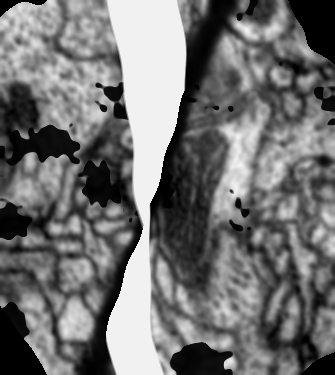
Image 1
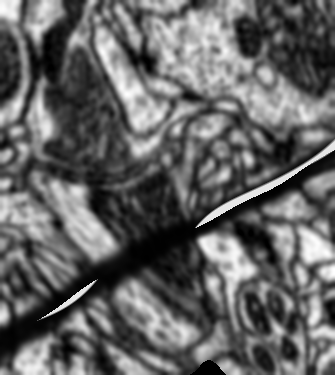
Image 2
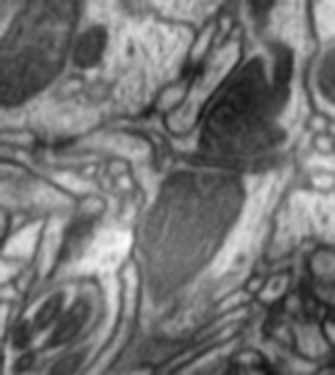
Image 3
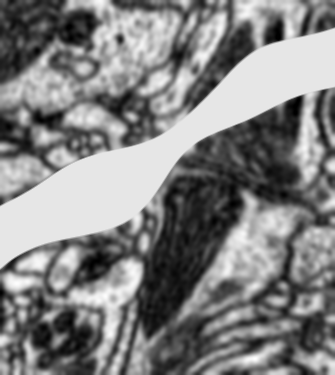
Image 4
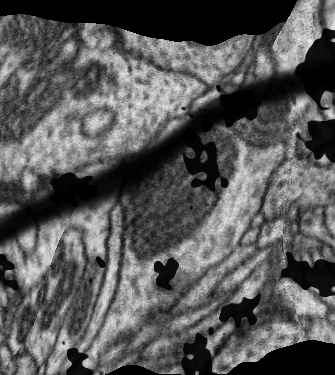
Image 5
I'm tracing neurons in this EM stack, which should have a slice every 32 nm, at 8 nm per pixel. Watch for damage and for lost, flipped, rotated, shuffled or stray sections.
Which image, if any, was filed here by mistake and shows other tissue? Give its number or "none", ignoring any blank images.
none

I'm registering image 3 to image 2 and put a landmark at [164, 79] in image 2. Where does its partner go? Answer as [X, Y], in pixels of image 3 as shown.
[172, 87]

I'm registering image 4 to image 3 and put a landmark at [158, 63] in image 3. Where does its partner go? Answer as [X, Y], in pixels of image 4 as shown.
[147, 49]

